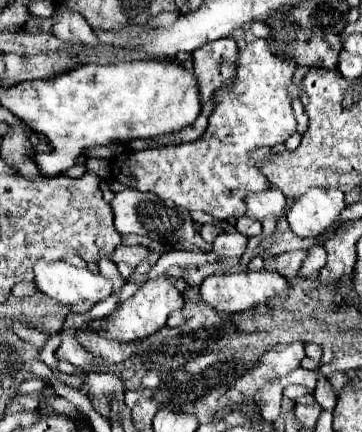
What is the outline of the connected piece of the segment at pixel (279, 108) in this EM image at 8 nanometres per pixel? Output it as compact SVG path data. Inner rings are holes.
M254 40L246 44L238 52L238 74L230 88L220 90L216 94L216 108L212 112L212 118L208 118L208 130L198 142L182 144L182 146L164 146L164 148L150 148L142 152L130 152L114 160L114 178L130 188L136 188L140 192L152 192L160 196L160 200L172 200L176 206L184 210L202 210L218 220L228 218L240 218L246 212L244 196L248 192L260 192L268 190L270 182L266 176L256 168L256 162L252 160L252 152L256 148L272 148L280 142L284 142L288 136L296 132L296 118L290 104L290 98L286 96L286 86L290 84L296 62L294 60L280 60L268 50L266 40Z

